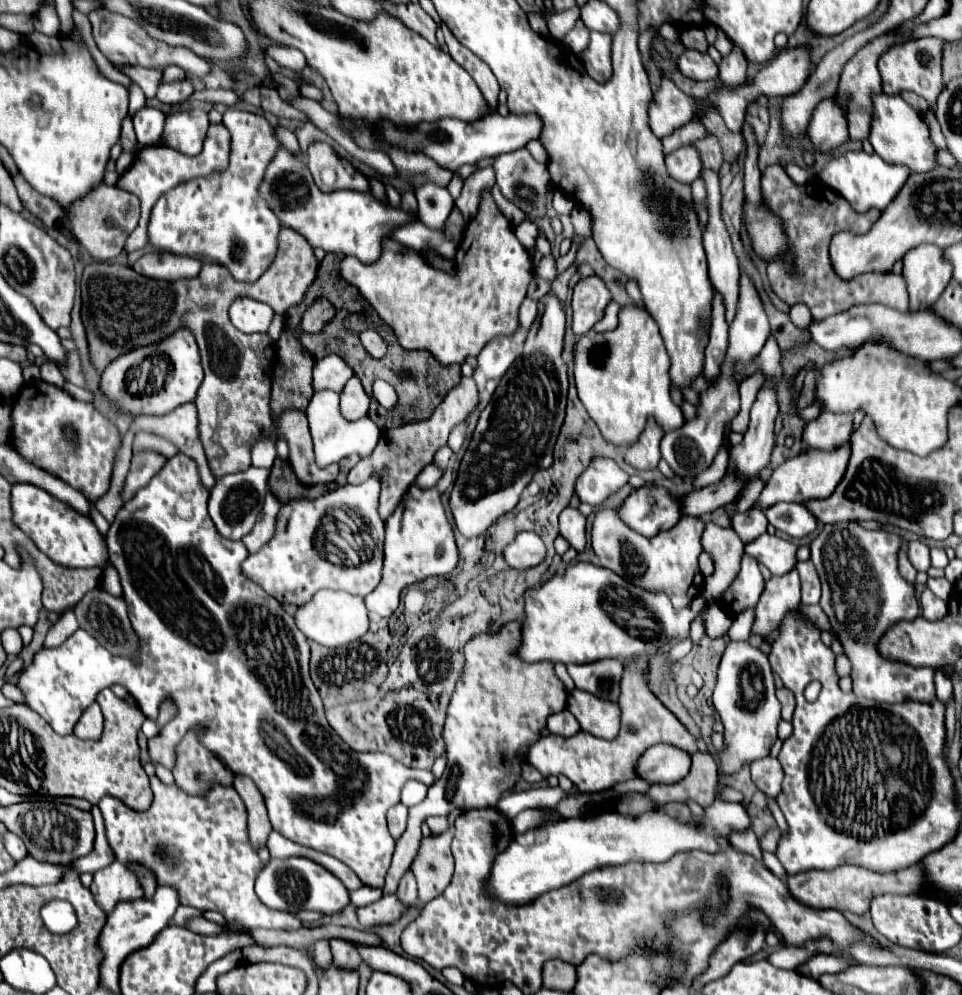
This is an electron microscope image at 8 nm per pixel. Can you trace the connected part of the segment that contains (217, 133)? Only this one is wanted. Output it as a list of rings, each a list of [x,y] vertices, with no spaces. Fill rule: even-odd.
[[[210,124],[208,126],[202,152],[196,154],[196,156],[188,156],[188,154],[178,152],[178,150],[174,150],[170,146],[164,146],[164,144],[142,146],[136,152],[132,166],[124,174],[120,174],[118,182],[116,182],[118,188],[136,194],[140,198],[140,204],[142,204],[140,224],[136,226],[136,230],[126,240],[124,250],[126,252],[134,252],[134,250],[140,250],[140,248],[144,248],[148,244],[148,220],[150,220],[150,212],[152,212],[156,200],[164,192],[168,192],[170,188],[182,184],[182,182],[188,182],[192,178],[202,178],[202,176],[210,176],[210,174],[222,172],[222,170],[228,168],[228,164],[230,164],[230,134],[228,134],[224,124]]]

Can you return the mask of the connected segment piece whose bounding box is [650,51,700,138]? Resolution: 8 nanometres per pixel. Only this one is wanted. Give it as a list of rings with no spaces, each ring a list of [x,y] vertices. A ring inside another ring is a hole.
[[[650,51],[650,56],[658,70],[662,72],[662,88],[654,94],[654,100],[650,104],[650,128],[654,130],[654,134],[658,138],[664,138],[664,136],[670,136],[674,128],[680,128],[682,124],[686,124],[686,122],[690,122],[694,118],[700,118],[700,110],[698,110],[698,104],[696,104],[696,100],[692,96],[684,94],[680,88],[676,88],[672,84],[672,80],[668,80],[659,63],[654,59],[652,51]]]

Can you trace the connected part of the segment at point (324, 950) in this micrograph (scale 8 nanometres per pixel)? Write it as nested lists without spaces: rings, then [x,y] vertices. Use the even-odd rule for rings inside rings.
[[[318,940],[316,946],[314,946],[314,954],[312,954],[312,960],[318,968],[328,968],[328,964],[332,964],[332,952],[330,952],[330,946],[326,940]]]

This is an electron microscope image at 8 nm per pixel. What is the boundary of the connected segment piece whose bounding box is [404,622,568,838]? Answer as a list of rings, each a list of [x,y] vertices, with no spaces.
[[[508,622],[498,632],[480,632],[470,638],[464,646],[464,668],[456,682],[444,724],[444,744],[446,744],[446,770],[438,782],[428,788],[428,796],[422,804],[408,810],[408,828],[404,834],[412,838],[422,838],[420,824],[426,816],[448,816],[454,808],[496,808],[496,802],[514,788],[522,778],[522,764],[526,750],[542,736],[546,718],[550,714],[562,712],[566,708],[564,684],[556,678],[550,662],[526,664],[514,650],[520,644],[520,622]]]

